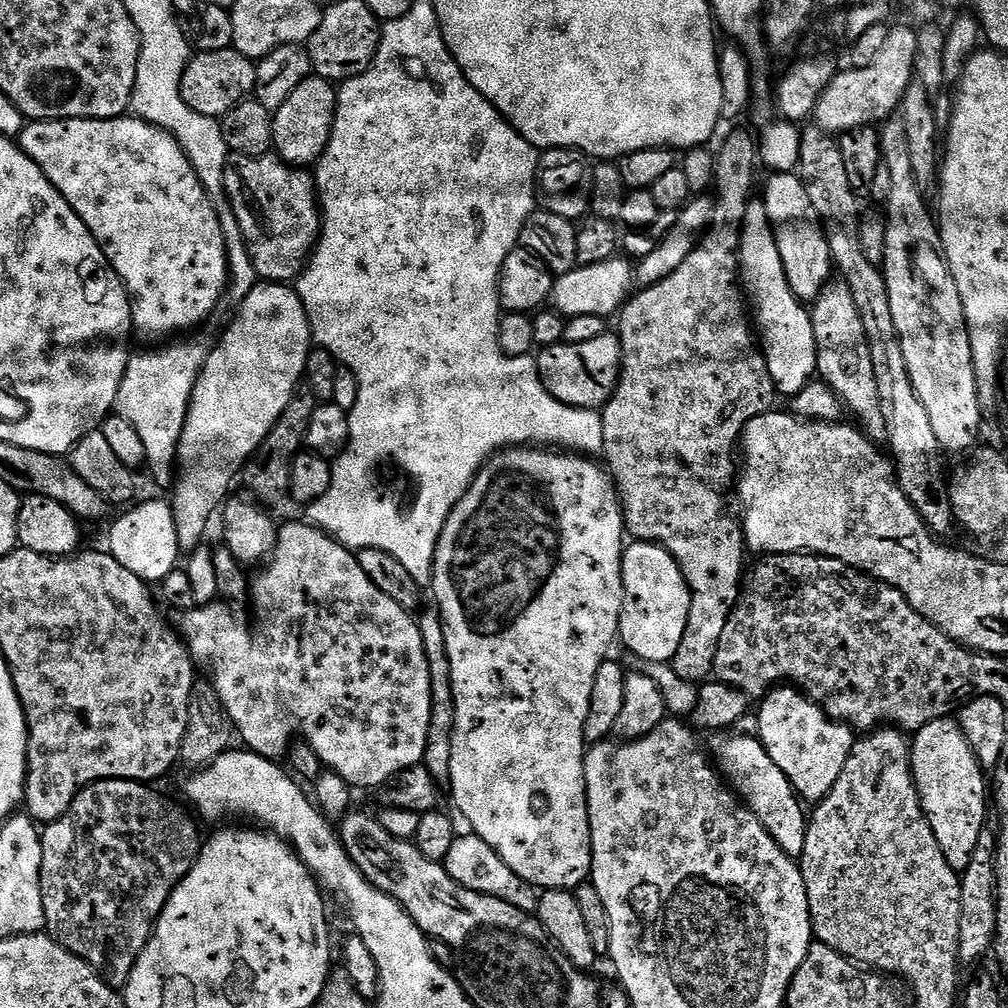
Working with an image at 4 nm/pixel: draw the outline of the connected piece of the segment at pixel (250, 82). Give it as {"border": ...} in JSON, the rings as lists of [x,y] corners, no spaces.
{"border":[[[238,49],[210,50],[196,52],[188,61],[182,74],[182,98],[190,110],[203,116],[223,118],[241,102],[249,99],[256,90],[257,61],[246,58]]]}

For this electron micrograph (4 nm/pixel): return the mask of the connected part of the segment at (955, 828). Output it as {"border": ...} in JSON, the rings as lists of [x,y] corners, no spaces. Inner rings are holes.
{"border":[[[955,719],[935,720],[911,737],[912,776],[920,795],[920,805],[942,846],[942,854],[957,874],[970,866],[970,858],[978,847],[978,838],[985,832],[984,819],[990,808],[990,788],[984,785],[985,769],[981,768],[966,734]]]}

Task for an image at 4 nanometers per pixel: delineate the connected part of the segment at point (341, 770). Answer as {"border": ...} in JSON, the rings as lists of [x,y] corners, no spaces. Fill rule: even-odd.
{"border":[[[303,519],[292,520],[289,524],[281,523],[278,528],[276,546],[273,549],[270,559],[263,565],[264,572],[260,572],[250,584],[250,605],[256,611],[256,621],[252,624],[252,629],[248,629],[248,624],[244,620],[239,620],[234,613],[231,612],[233,609],[224,602],[213,602],[211,604],[205,604],[203,606],[197,606],[192,608],[190,611],[178,611],[174,610],[170,616],[170,622],[176,631],[180,634],[182,640],[186,641],[188,645],[188,653],[192,655],[193,661],[201,669],[204,668],[209,672],[210,683],[216,687],[216,693],[218,698],[222,702],[222,706],[226,710],[226,714],[232,719],[232,727],[240,736],[244,739],[243,747],[250,752],[257,752],[262,758],[267,760],[279,761],[281,757],[289,751],[290,745],[293,743],[296,731],[300,731],[302,735],[303,743],[311,746],[314,750],[314,754],[318,754],[318,758],[324,763],[325,769],[331,770],[338,773],[342,778],[346,778],[346,782],[352,785],[353,789],[360,790],[360,788],[372,788],[372,790],[380,789],[386,781],[390,778],[394,778],[399,772],[405,772],[408,768],[412,768],[419,765],[424,759],[424,751],[426,750],[426,730],[430,730],[430,710],[432,709],[432,691],[430,690],[430,666],[426,662],[426,650],[422,646],[422,634],[420,633],[420,626],[417,617],[413,615],[411,611],[402,606],[398,606],[398,602],[394,602],[394,598],[389,598],[387,594],[384,594],[382,590],[378,590],[378,586],[374,586],[374,582],[370,582],[370,574],[366,574],[366,570],[362,570],[360,565],[359,555],[353,549],[347,548],[345,544],[339,544],[333,536],[323,532],[321,528],[316,527],[311,522],[305,522]]]}

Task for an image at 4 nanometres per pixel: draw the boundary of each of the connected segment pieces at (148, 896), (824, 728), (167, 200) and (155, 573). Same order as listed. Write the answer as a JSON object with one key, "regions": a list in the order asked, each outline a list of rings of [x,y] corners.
{"regions":[[[[99,780],[93,784],[88,784],[81,792],[77,794],[74,798],[74,802],[68,808],[68,812],[62,818],[58,818],[53,824],[47,825],[43,829],[40,841],[42,842],[42,870],[40,871],[40,885],[42,886],[42,906],[44,907],[44,923],[46,925],[47,935],[51,936],[52,939],[57,940],[62,947],[66,950],[70,950],[78,958],[82,958],[87,962],[91,968],[97,972],[108,985],[114,989],[122,990],[128,985],[128,979],[130,974],[134,970],[134,966],[138,962],[138,958],[142,954],[142,950],[148,945],[148,940],[152,936],[153,930],[156,929],[156,920],[162,914],[162,910],[168,904],[168,899],[172,896],[172,891],[177,888],[179,884],[186,878],[186,874],[190,869],[195,866],[196,859],[200,856],[200,849],[202,847],[202,836],[200,840],[200,832],[196,829],[196,824],[192,821],[193,813],[189,811],[187,807],[179,808],[172,800],[167,800],[160,792],[155,792],[155,787],[149,786],[147,783],[141,782],[139,780]]],[[[777,686],[759,701],[760,732],[758,738],[774,758],[774,766],[786,774],[801,801],[815,806],[834,790],[834,782],[852,753],[853,729],[838,720],[831,720],[813,700],[795,686]]],[[[135,114],[115,116],[109,120],[34,120],[20,131],[20,148],[46,174],[46,178],[70,202],[72,209],[82,218],[84,225],[92,231],[92,237],[100,243],[100,249],[106,254],[110,266],[120,275],[120,281],[132,301],[132,326],[137,337],[145,336],[152,342],[160,342],[163,336],[172,336],[175,332],[188,332],[196,328],[216,308],[216,303],[229,291],[228,250],[225,244],[223,228],[216,213],[216,207],[202,186],[190,158],[182,146],[164,128],[147,124]]],[[[167,499],[148,500],[145,504],[139,504],[121,511],[124,513],[113,522],[108,532],[106,548],[114,559],[130,570],[130,574],[145,582],[159,582],[174,571],[182,560],[172,505]]]]}

